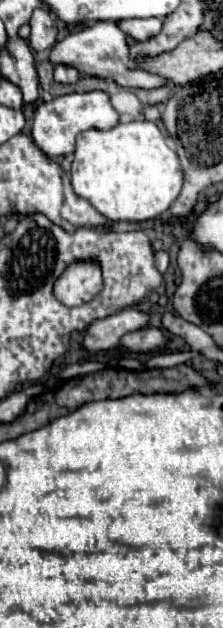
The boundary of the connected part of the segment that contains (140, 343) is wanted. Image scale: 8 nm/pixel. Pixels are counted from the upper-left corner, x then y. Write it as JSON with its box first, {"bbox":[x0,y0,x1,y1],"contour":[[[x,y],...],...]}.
{"bbox":[120,326,170,352],"contour":[[[148,326],[148,328],[136,330],[132,334],[126,334],[120,344],[124,348],[128,348],[130,352],[150,352],[150,350],[156,350],[156,348],[166,346],[168,342],[170,340],[166,338],[166,334],[160,328]]]}

